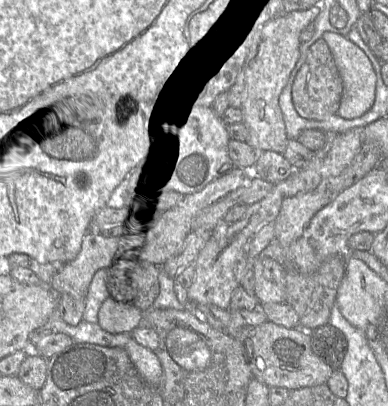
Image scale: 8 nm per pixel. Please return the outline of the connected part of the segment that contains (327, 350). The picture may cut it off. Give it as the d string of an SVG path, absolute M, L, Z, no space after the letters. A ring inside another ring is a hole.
M330 323L308 332L315 353L333 370L339 370L347 351L345 335Z

